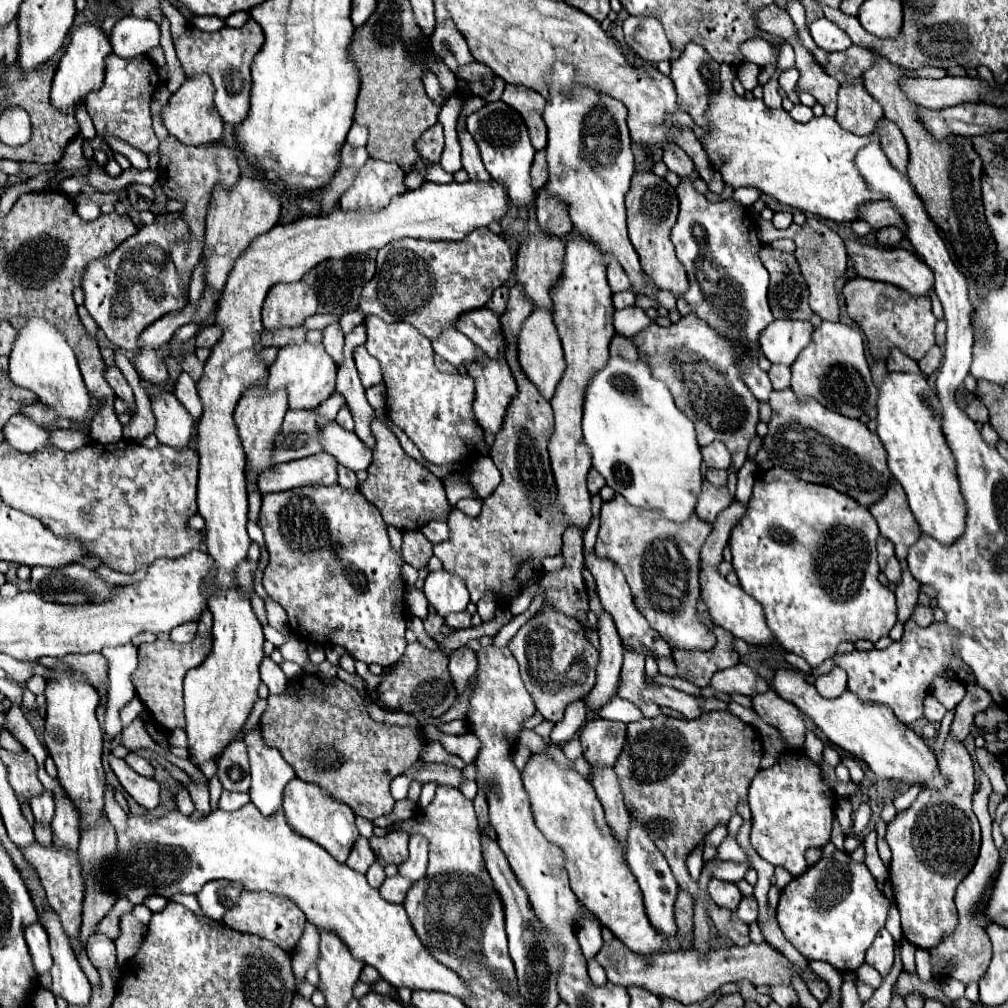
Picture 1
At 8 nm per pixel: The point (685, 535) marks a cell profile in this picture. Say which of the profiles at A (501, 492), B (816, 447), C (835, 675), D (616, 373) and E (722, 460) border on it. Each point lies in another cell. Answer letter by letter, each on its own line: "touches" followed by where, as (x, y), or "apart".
A: apart
B: apart
C: apart
D: touches (654, 509)
E: apart

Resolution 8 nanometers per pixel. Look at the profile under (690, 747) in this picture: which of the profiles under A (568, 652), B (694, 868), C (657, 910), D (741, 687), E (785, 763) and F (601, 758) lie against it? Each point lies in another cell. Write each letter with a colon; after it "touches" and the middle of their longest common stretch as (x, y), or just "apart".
A: apart
B: touches (693, 849)
C: touches (650, 839)
D: apart
E: touches (750, 784)
F: touches (622, 746)

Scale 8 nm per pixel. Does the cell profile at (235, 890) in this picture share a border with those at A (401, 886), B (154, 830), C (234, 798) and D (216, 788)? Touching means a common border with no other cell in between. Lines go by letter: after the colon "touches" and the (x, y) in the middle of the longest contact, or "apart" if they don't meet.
A: apart
B: touches (224, 879)
C: apart
D: apart

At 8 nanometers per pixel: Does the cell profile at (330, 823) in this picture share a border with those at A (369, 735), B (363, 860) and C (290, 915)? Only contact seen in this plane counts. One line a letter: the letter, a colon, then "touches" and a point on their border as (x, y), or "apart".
A: touches (328, 793)
B: touches (351, 848)
C: apart

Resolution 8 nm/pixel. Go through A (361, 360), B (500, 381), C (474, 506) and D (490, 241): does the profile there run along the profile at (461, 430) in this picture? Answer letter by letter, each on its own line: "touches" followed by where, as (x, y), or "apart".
A: touches (376, 359)
B: touches (473, 401)
C: apart
D: touches (403, 322)

